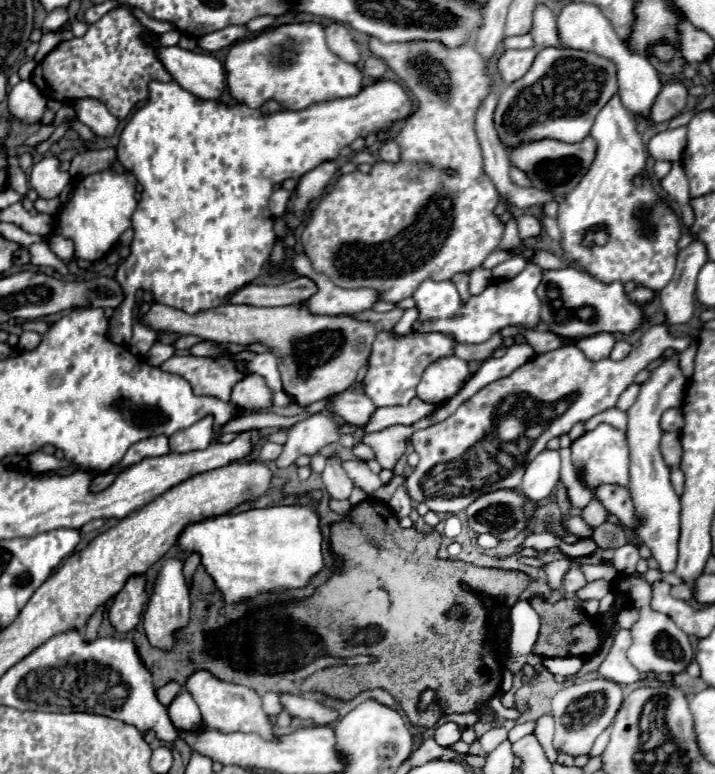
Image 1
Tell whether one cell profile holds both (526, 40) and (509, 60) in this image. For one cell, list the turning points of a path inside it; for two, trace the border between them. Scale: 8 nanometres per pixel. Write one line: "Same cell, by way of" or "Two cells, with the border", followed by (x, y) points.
Two cells, with the border (500, 52), (509, 51), (512, 49), (522, 50), (535, 47)

